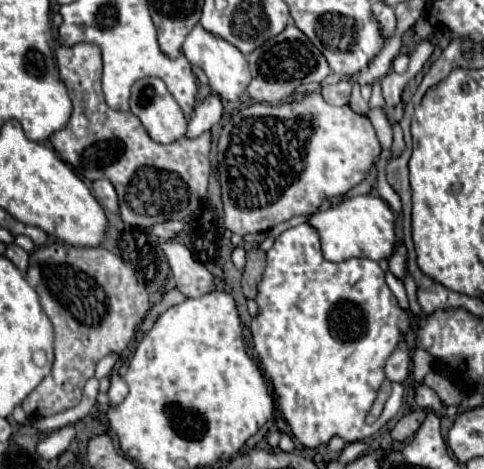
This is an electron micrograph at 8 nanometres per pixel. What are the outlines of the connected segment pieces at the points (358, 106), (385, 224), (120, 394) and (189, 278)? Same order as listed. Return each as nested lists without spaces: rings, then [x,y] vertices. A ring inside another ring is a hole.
[[[354,82],[354,86],[352,86],[350,108],[352,108],[356,114],[368,114],[368,110],[370,110],[368,102],[366,102],[366,100],[360,96],[360,86],[358,86],[358,82]]]
[[[372,194],[352,196],[330,210],[318,212],[310,218],[310,224],[318,230],[322,252],[326,260],[330,262],[342,262],[342,260],[360,258],[360,256],[370,258],[370,260],[388,258],[396,244],[394,214],[382,198],[372,196]]]
[[[112,372],[112,384],[110,384],[110,390],[108,390],[108,398],[110,398],[110,404],[120,404],[128,394],[128,388],[126,388],[126,382],[118,376],[118,372]]]
[[[160,242],[160,248],[164,250],[164,256],[168,258],[176,288],[186,298],[196,298],[196,296],[202,296],[216,288],[212,274],[192,258],[190,250],[184,244]]]

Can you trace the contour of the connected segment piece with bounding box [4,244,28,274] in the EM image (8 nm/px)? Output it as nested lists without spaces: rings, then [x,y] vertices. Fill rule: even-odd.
[[[10,244],[10,246],[6,248],[6,254],[4,254],[4,256],[6,256],[8,260],[12,260],[22,274],[26,274],[26,270],[28,270],[28,254],[26,254],[20,246]]]

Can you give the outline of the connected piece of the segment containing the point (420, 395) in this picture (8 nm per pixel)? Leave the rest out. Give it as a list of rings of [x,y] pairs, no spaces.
[[[420,384],[418,390],[416,390],[416,402],[418,402],[420,408],[426,408],[426,410],[434,410],[434,412],[440,412],[442,410],[442,402],[436,396],[436,392],[430,390],[424,384]]]

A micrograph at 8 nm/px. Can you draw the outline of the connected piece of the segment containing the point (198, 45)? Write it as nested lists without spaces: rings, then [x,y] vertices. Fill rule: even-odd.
[[[196,26],[196,28],[188,34],[188,38],[186,38],[184,46],[182,46],[182,52],[184,52],[184,56],[188,58],[188,62],[190,62],[192,66],[198,66],[198,68],[208,76],[210,88],[212,88],[220,98],[236,102],[236,100],[246,92],[246,84],[250,82],[248,62],[246,62],[244,54],[242,54],[236,46],[232,46],[230,42],[226,42],[226,40],[222,40],[220,36],[216,36],[216,34],[208,32],[208,30],[204,30],[202,26]]]

